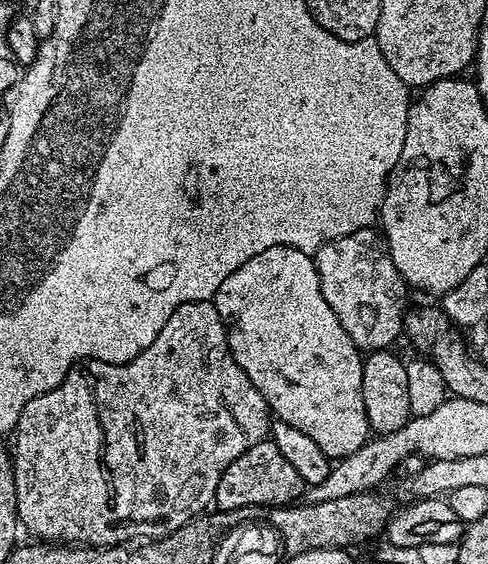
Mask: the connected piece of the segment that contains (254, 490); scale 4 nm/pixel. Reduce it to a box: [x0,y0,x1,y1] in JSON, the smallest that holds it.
[214,440,305,511]

